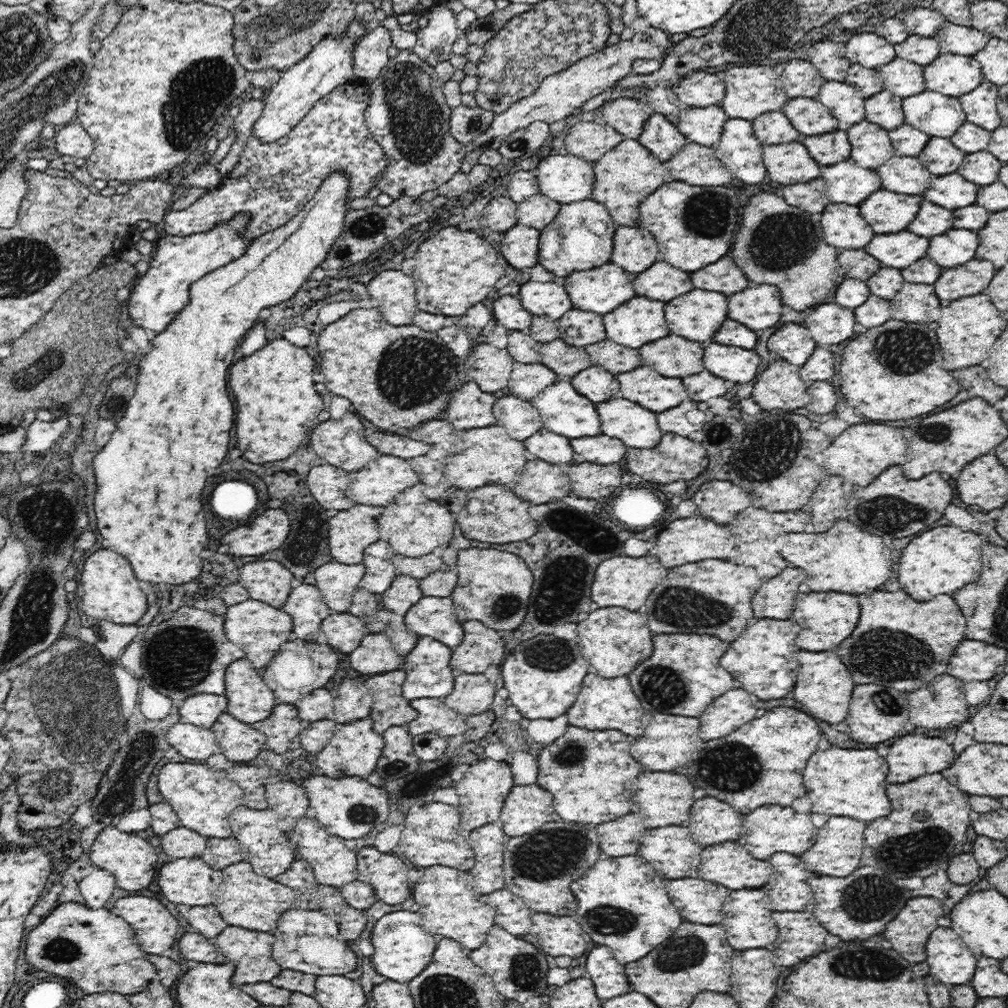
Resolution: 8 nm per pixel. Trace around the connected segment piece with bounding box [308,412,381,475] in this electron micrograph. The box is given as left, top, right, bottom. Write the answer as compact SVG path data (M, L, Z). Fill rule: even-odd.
M355 412L344 414L338 420L328 419L322 424L316 424L314 428L316 430L310 432L310 440L308 440L310 448L328 464L340 468L346 473L353 475L381 456L379 450L366 440L364 427Z

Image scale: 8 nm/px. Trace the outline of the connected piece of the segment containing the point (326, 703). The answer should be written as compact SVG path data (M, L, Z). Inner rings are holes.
M325 687L317 688L304 696L302 700L295 702L299 717L305 722L330 719L333 716L334 693Z

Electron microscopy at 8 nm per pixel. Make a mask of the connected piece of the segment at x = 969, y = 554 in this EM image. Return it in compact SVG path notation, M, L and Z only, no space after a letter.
M940 526L914 538L900 556L900 584L914 600L926 602L938 594L954 594L958 588L976 582L982 570L982 540L974 532L962 532L956 526Z

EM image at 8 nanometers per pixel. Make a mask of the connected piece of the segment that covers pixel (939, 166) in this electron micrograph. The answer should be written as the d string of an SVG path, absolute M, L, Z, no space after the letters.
M931 137L918 157L937 177L956 173L965 155L950 139Z

